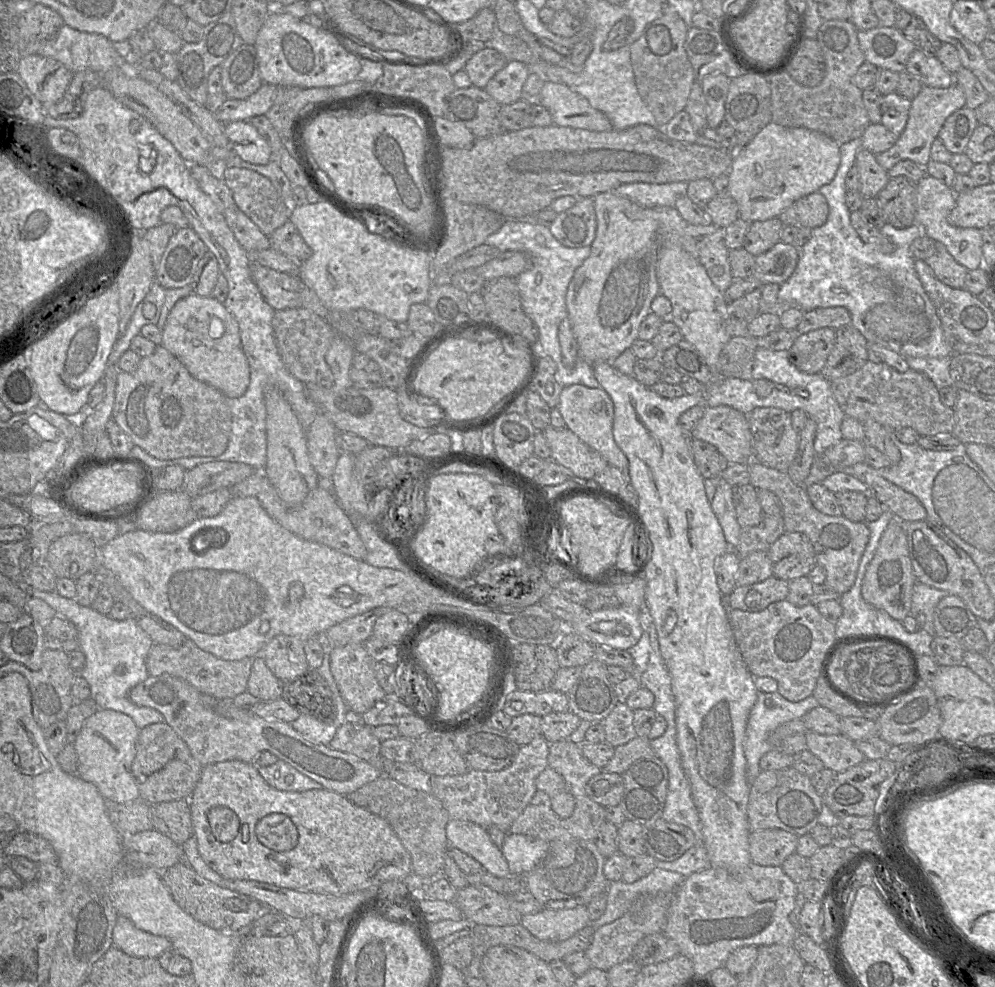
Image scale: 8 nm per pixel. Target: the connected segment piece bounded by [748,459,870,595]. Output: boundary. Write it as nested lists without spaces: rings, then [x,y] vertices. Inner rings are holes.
[[[754,459],[748,464],[750,484],[757,490],[774,493],[780,500],[785,531],[802,533],[810,540],[815,552],[816,565],[823,567],[826,573],[824,585],[839,595],[849,591],[855,583],[860,560],[869,541],[870,531],[867,522],[852,522],[844,516],[825,515],[813,506],[805,487],[796,485],[787,472],[768,468]]]

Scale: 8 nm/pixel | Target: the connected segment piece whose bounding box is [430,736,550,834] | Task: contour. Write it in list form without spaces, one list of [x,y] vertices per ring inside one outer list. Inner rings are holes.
[[[541,736],[527,745],[520,746],[519,753],[513,763],[503,770],[469,770],[461,775],[430,776],[431,793],[442,802],[449,813],[450,819],[470,821],[483,828],[496,826],[508,834],[513,822],[524,811],[537,791],[536,779],[548,767],[549,747],[550,743]]]

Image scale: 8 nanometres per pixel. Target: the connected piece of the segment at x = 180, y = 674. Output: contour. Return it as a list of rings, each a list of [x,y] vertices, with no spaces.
[[[186,639],[177,647],[154,643],[146,658],[146,668],[149,676],[168,674],[187,681],[201,694],[211,695],[217,699],[233,700],[248,688],[252,659],[224,660],[202,650],[193,641]]]

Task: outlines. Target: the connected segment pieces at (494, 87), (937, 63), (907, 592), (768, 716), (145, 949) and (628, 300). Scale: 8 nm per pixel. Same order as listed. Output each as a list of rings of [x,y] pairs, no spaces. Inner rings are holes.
[[[509,61],[489,80],[484,90],[501,105],[521,99],[521,91],[529,74],[528,67],[519,61]]]
[[[916,48],[910,55],[906,71],[915,75],[923,86],[945,88],[951,86],[955,80],[935,53],[927,53],[920,48]]]
[[[893,518],[883,532],[874,557],[862,581],[862,598],[870,606],[885,611],[902,622],[910,613],[913,587],[917,582],[909,557],[905,522]]]
[[[778,691],[772,693],[759,692],[757,701],[750,711],[744,739],[744,755],[746,758],[746,778],[748,784],[754,782],[759,775],[761,758],[772,749],[769,743],[769,735],[780,725],[792,721],[794,719],[802,719],[802,717],[818,707],[817,700],[811,695],[799,702],[791,702],[785,699]]]
[[[122,915],[117,916],[112,932],[112,943],[134,957],[158,958],[171,949],[169,939],[137,928],[130,919]]]
[[[613,192],[593,197],[597,220],[591,253],[575,270],[566,292],[567,318],[578,344],[578,359],[589,365],[612,362],[638,339],[641,322],[650,313],[653,299],[660,293],[656,268],[664,235],[677,234],[684,249],[698,259],[700,251],[719,229],[711,223],[692,225],[686,222],[675,207],[644,208]]]

